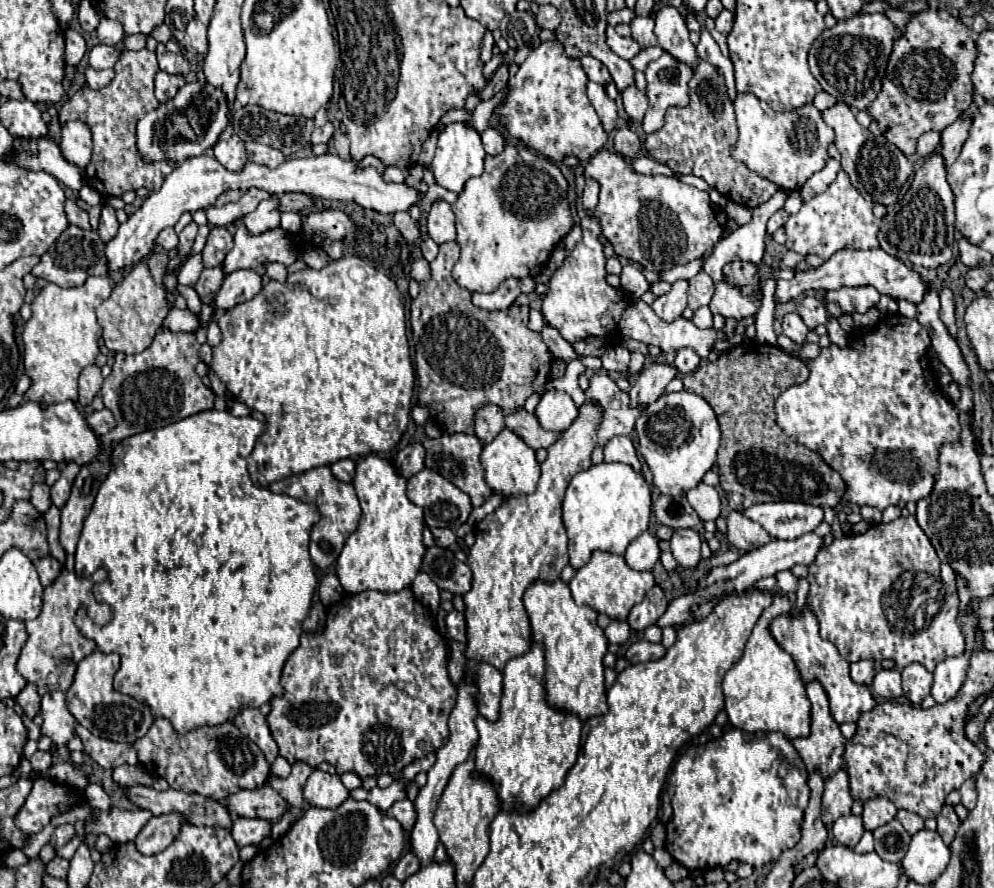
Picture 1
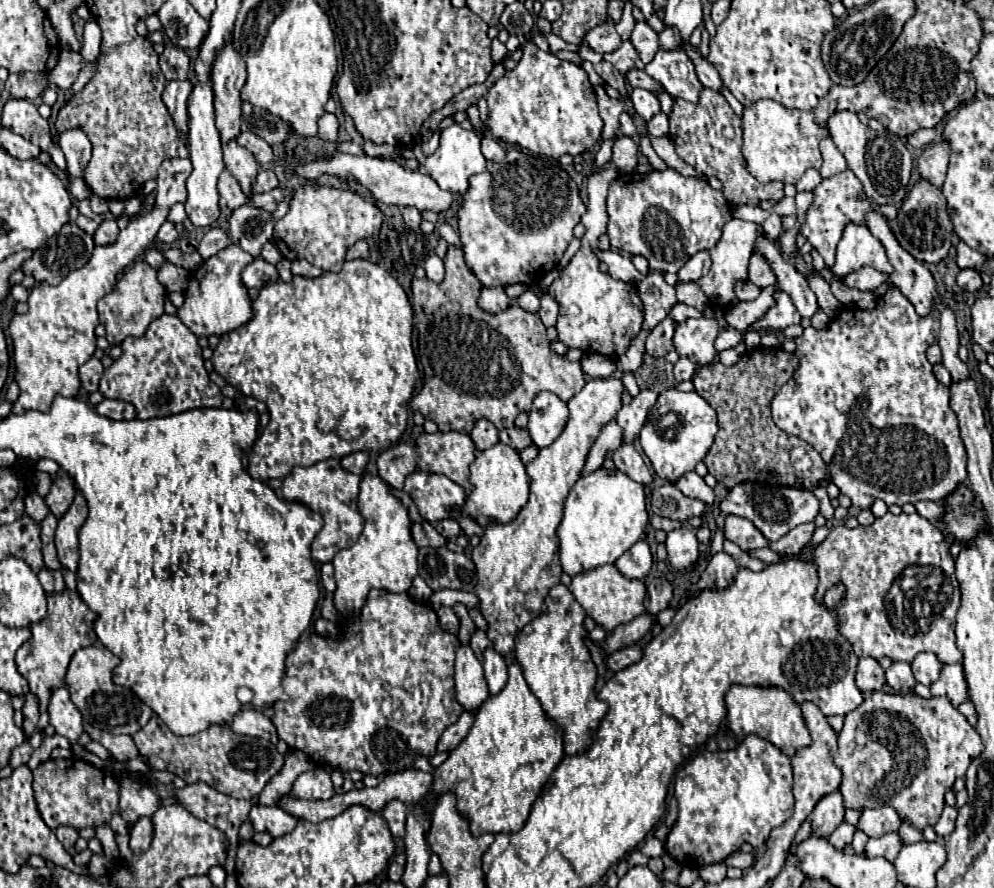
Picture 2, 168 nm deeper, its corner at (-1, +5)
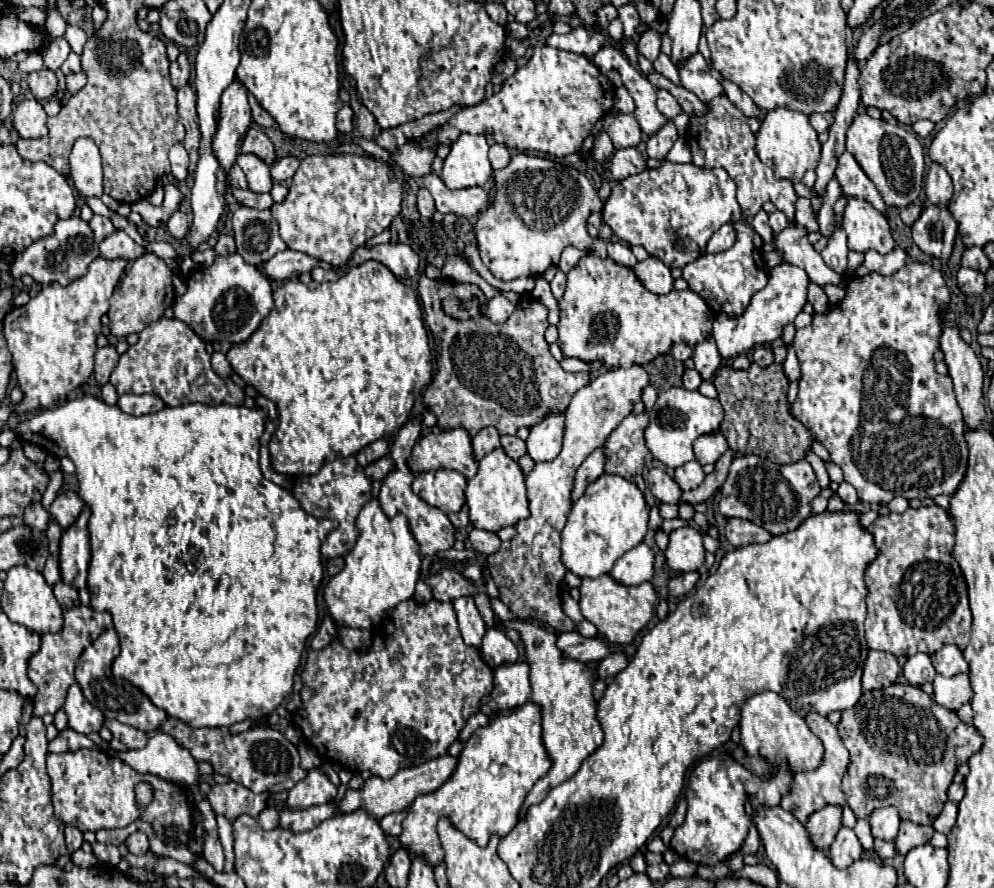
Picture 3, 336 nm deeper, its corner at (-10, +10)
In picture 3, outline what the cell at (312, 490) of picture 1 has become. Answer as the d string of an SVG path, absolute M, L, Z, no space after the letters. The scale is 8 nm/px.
M346 457L346 459L336 459L326 463L320 473L316 475L302 475L296 479L292 495L302 503L302 507L312 513L314 517L324 517L324 519L336 519L338 527L328 535L328 539L322 545L322 557L334 559L334 557L344 557L352 549L352 545L358 539L356 531L356 517L360 509L372 499L370 495L372 481L364 475L362 465L356 461L356 457Z

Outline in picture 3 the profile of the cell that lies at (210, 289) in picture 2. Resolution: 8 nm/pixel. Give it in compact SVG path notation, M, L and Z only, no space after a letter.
M238 253L216 257L214 265L196 269L186 279L186 293L174 301L174 317L184 321L202 341L242 343L260 327L262 319L272 311L272 287L260 269L248 265Z

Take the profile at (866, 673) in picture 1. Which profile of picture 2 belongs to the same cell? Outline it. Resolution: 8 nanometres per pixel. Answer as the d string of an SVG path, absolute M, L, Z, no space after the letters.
M859 658L855 680L857 680L857 688L863 694L871 694L871 692L883 688L885 670L881 668L881 664L875 658Z

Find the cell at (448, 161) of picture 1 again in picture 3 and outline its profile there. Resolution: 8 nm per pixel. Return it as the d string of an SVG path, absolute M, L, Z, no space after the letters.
M462 133L444 161L440 179L446 183L448 189L464 189L474 185L486 185L490 177L492 167L488 161L486 137Z

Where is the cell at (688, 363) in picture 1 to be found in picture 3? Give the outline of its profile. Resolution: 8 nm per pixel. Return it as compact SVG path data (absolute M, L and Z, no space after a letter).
M686 369L686 371L684 371L682 381L684 381L684 385L682 385L684 389L698 389L698 387L700 387L700 383L702 383L700 373L698 373L696 369Z

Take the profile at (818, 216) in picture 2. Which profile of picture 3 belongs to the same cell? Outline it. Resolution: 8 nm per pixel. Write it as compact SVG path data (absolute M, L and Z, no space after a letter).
M836 229L832 237L828 239L828 245L822 249L822 259L830 269L844 275L848 267L848 245L846 245L846 233L844 229Z

